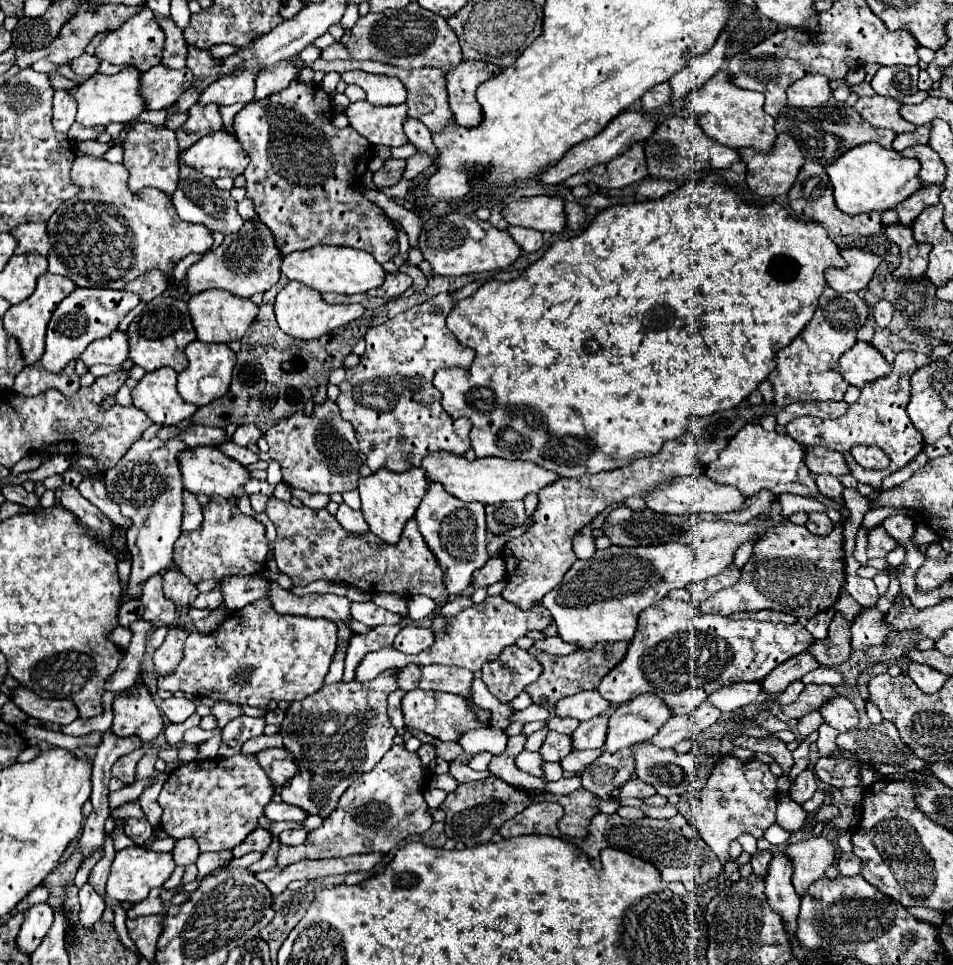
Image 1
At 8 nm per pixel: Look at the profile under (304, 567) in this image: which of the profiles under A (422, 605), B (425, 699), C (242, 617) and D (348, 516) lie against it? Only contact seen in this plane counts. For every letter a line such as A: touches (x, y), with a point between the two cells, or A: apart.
A: touches (425, 596)
B: apart
C: apart
D: touches (346, 528)

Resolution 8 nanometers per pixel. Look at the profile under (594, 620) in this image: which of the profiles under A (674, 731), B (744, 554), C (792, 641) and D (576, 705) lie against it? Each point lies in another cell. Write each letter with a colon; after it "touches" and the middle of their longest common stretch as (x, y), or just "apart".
A: apart
B: touches (738, 548)
C: touches (639, 615)
D: apart

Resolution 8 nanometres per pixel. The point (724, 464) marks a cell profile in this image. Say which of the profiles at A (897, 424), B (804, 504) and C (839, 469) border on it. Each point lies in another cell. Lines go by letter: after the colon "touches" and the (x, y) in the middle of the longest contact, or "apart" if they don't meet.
A: touches (795, 439)
B: touches (805, 496)
C: touches (806, 462)

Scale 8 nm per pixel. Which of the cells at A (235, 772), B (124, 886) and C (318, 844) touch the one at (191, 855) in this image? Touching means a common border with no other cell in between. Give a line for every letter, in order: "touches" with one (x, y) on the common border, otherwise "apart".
A: touches (193, 838)
B: touches (172, 859)
C: apart

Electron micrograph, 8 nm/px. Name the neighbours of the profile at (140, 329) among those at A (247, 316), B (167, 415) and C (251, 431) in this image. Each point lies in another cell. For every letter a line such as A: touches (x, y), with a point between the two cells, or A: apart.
A: touches (191, 318)
B: touches (163, 366)
C: apart

